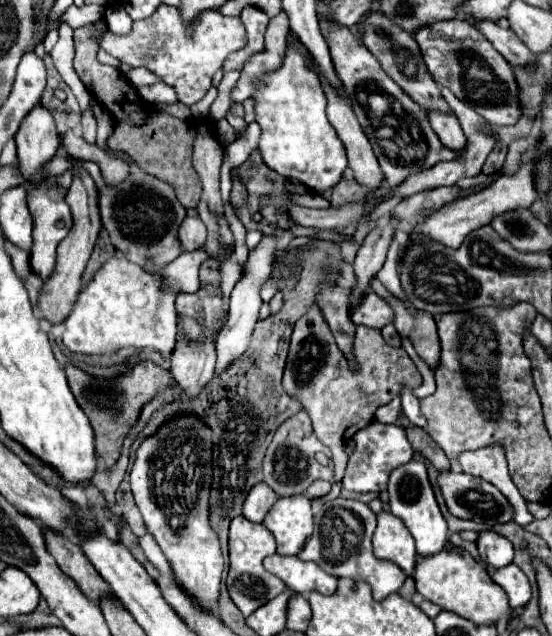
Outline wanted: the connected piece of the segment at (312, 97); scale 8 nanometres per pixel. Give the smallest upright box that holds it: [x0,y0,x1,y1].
[252,47,348,193]

